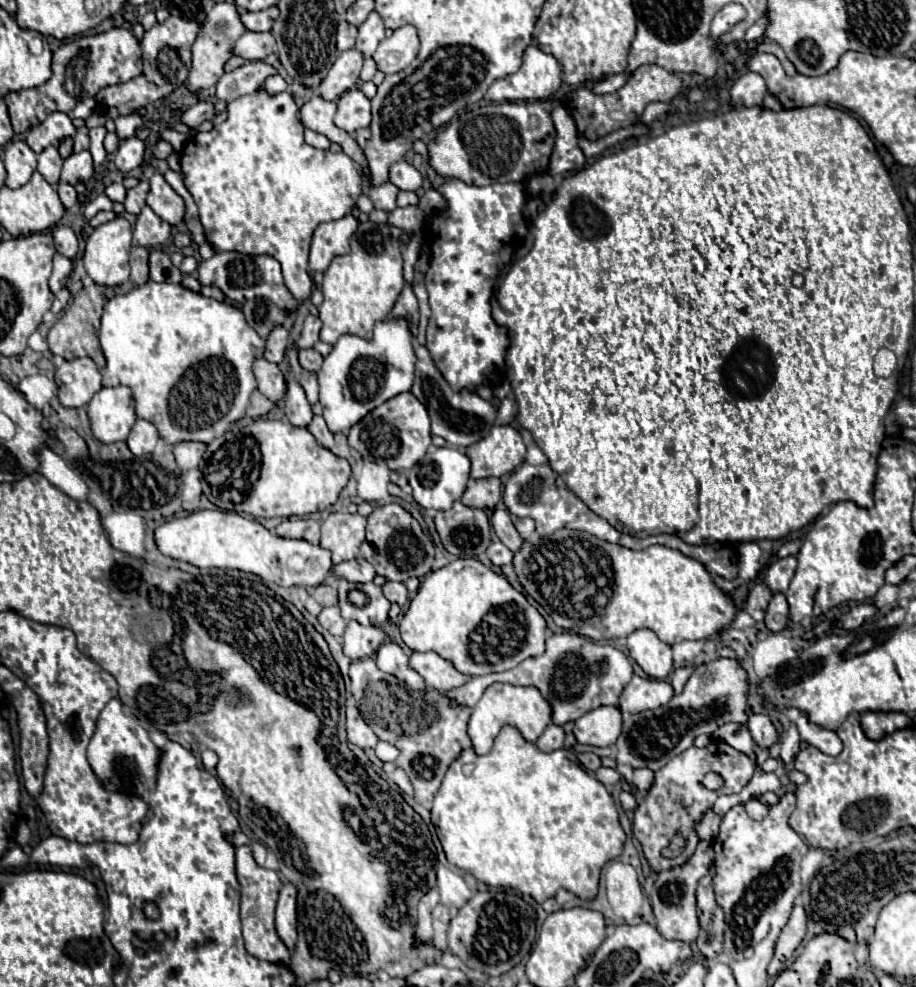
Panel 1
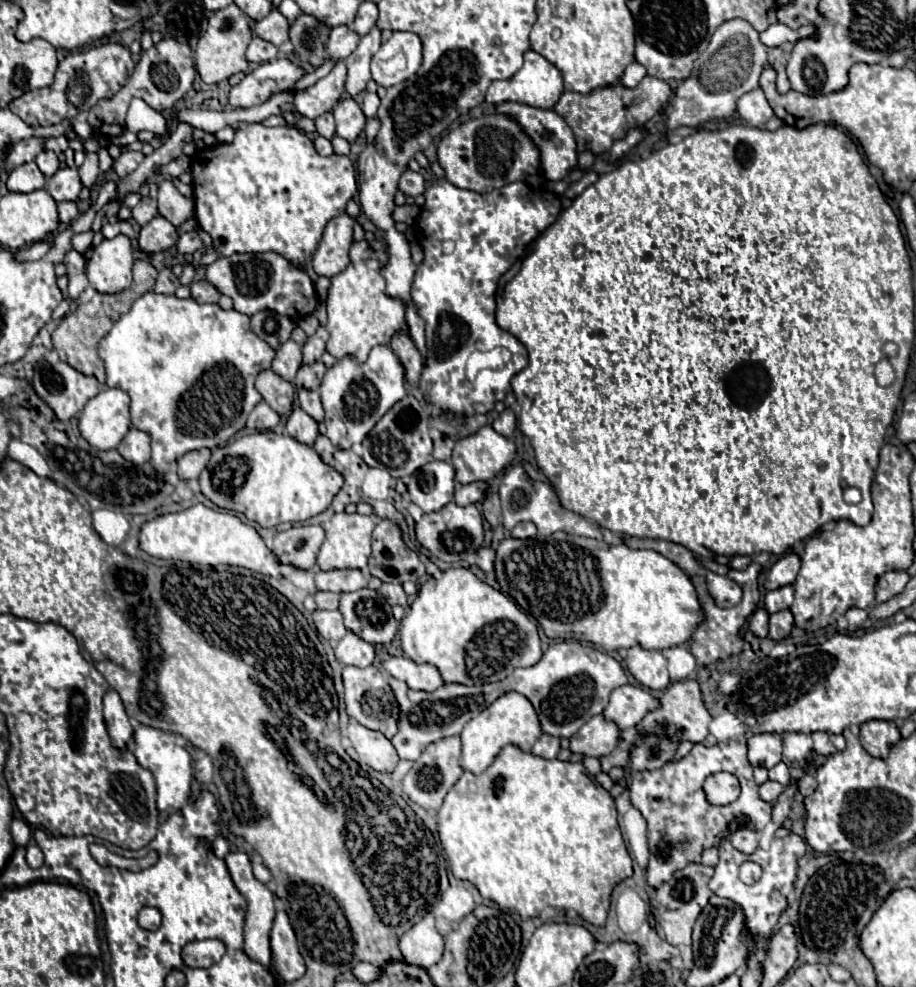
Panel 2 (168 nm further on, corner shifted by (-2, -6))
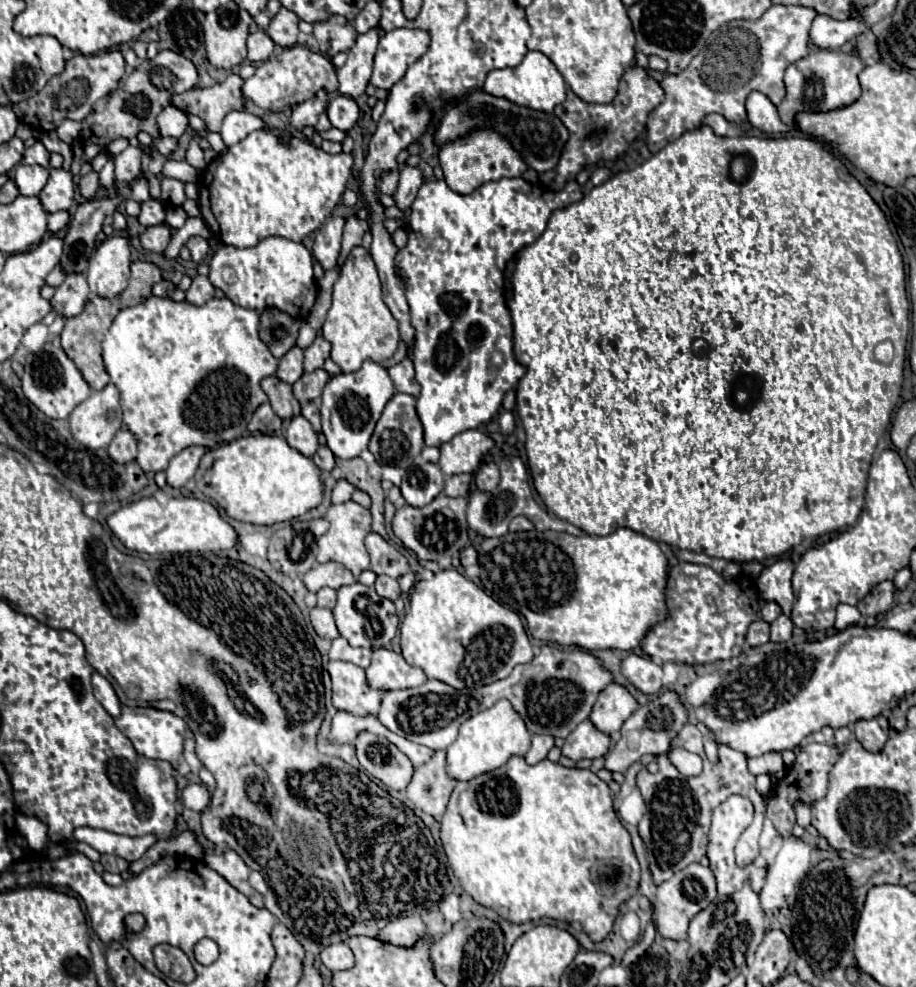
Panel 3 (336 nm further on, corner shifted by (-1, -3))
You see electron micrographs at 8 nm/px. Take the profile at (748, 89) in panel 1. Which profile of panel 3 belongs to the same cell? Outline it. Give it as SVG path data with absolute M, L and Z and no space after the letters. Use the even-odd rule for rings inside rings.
M751 92L747 98L747 116L753 128L765 134L785 134L787 126L779 120L777 108L761 92Z

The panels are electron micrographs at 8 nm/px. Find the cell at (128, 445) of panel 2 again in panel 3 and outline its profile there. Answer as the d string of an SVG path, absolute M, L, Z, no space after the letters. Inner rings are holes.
M119 430L119 434L115 434L115 438L111 440L107 452L111 454L113 462L119 462L119 464L133 462L135 456L137 456L137 444L135 444L133 434Z

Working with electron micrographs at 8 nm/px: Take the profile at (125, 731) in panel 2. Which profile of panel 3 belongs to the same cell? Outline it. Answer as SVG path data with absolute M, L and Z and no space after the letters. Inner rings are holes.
M93 672L91 676L91 684L93 684L93 694L95 698L101 702L101 706L111 714L111 716L119 716L121 712L121 702L111 686L111 682L107 678L103 678L99 672Z

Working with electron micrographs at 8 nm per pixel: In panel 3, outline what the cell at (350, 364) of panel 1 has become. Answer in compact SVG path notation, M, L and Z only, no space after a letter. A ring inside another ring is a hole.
M367 360L357 372L333 376L323 390L321 422L329 450L337 458L357 458L369 444L373 428L393 396L393 382L381 364Z

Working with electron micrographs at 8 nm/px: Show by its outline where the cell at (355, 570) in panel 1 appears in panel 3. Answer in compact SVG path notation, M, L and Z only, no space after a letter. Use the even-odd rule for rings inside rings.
M325 562L325 564L315 564L305 576L303 584L307 586L309 592L317 592L323 586L329 586L333 590L339 590L345 584L353 584L355 578L353 574L345 568L339 566L337 562Z

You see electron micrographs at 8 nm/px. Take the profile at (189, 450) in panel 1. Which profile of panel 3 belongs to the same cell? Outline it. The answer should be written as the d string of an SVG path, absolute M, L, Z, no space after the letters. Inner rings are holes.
M189 446L189 448L181 450L181 452L169 462L169 468L165 470L165 474L167 474L167 484L173 486L173 488L185 486L185 482L193 478L193 474L195 474L195 470L197 470L199 460L201 460L203 454L205 454L205 448L203 448L203 446Z

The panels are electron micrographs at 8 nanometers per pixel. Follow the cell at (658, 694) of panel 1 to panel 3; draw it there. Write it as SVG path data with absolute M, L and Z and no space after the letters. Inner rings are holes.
M609 684L603 692L599 692L599 698L589 714L589 720L597 730L611 734L623 726L623 722L633 714L635 708L635 698L623 686Z

